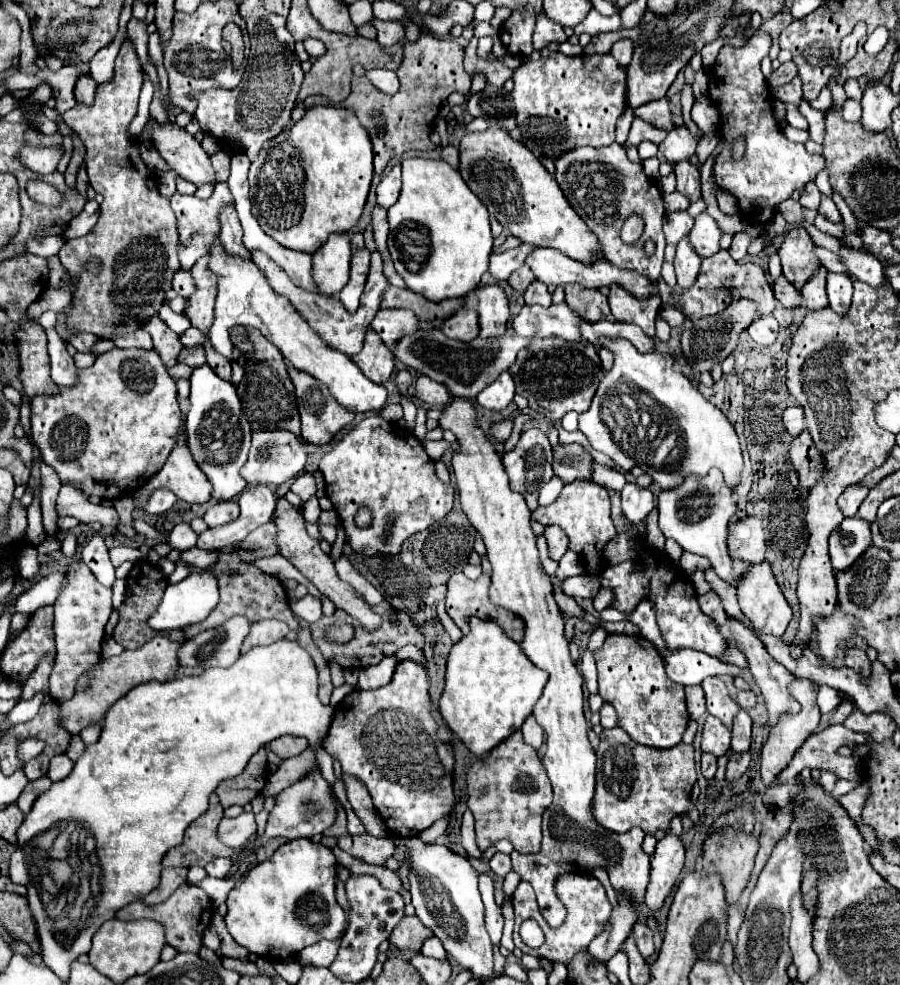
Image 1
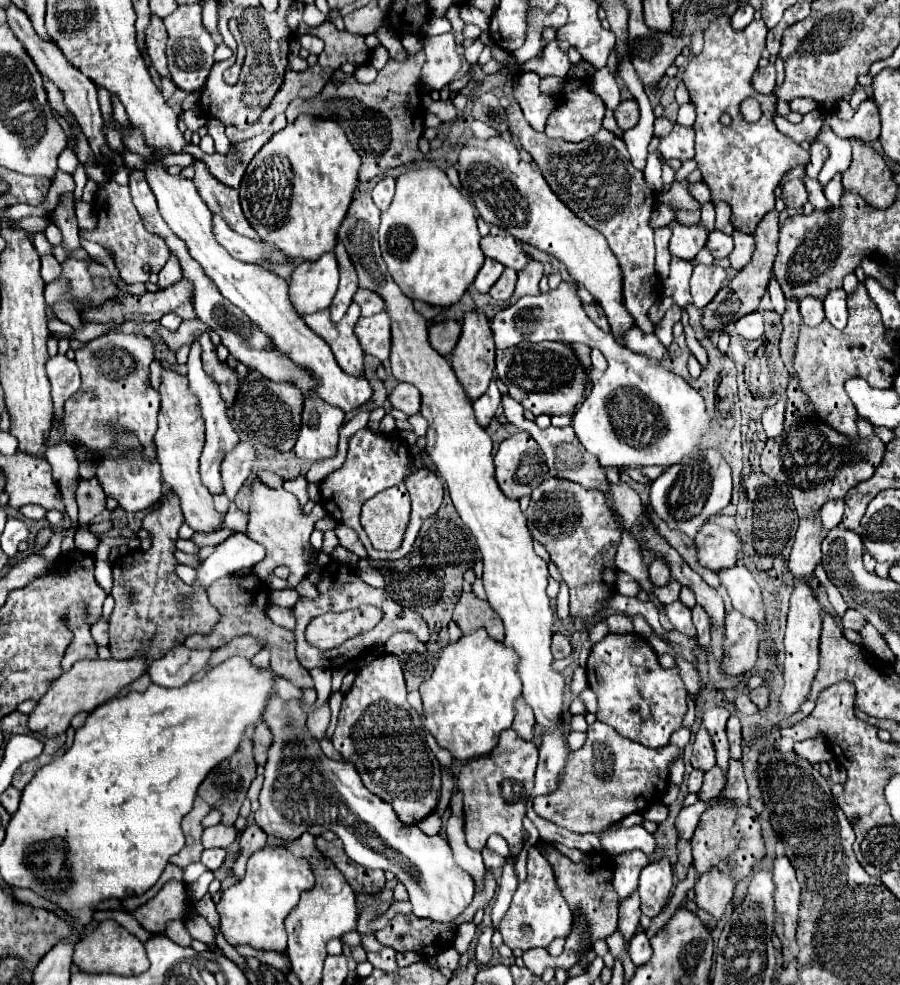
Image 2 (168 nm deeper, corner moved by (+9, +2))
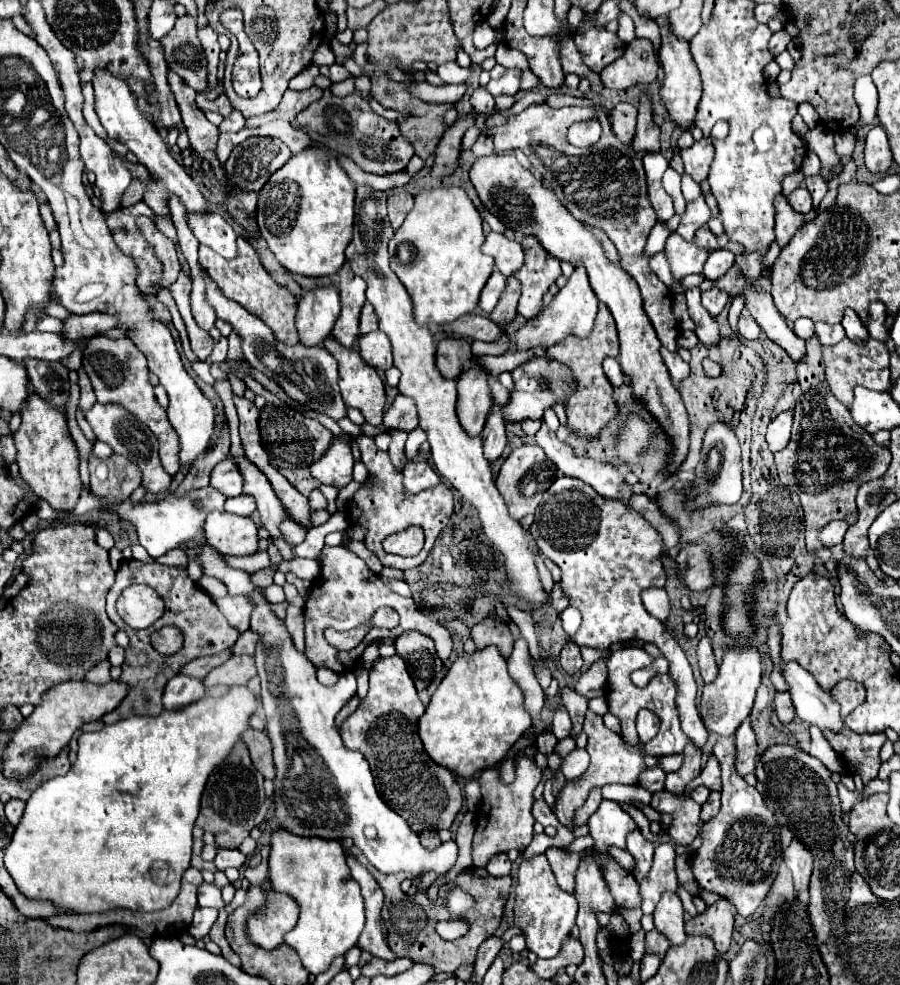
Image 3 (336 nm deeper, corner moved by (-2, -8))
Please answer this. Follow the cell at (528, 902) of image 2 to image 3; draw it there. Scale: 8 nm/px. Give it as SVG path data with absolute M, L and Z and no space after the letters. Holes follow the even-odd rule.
M543 854L521 862L515 894L517 894L517 898L515 898L515 908L513 908L513 922L525 936L527 950L535 952L537 958L557 956L563 940L571 934L571 930L575 926L577 900L575 900L575 896L571 896L559 888L559 884L555 882L555 876L551 872L551 866Z

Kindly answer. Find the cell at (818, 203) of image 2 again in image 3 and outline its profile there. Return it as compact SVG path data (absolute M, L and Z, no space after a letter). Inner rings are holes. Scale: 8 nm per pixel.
M807 176L807 178L805 178L805 188L811 192L815 206L817 206L817 204L823 200L823 196L827 194L827 182L825 182L821 176Z

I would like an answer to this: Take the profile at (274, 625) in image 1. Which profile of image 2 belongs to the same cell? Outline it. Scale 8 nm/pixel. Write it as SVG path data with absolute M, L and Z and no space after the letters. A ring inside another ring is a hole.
M238 636L238 638L234 638L232 642L216 648L216 650L212 652L210 660L208 660L208 666L212 668L212 666L216 666L216 664L220 664L220 662L232 658L232 656L244 656L244 658L250 660L250 658L252 658L254 654L258 654L258 652L260 652L260 644L256 642L254 636Z

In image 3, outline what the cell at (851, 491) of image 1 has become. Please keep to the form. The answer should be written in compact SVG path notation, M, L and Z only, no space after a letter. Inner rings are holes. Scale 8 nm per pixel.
M833 520L833 522L829 522L829 524L821 530L821 542L823 542L825 546L829 546L829 548L841 544L847 528L849 528L849 524L847 524L845 520Z

